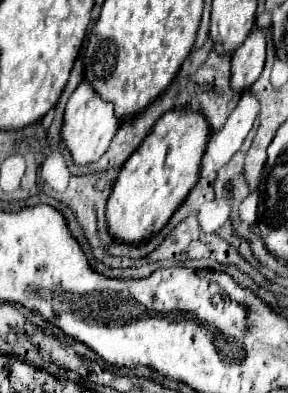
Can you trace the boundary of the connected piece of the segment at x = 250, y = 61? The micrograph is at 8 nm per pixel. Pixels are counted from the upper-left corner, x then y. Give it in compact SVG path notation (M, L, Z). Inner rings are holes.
M252 29L246 41L232 53L232 75L230 85L236 93L248 89L262 73L266 61L266 33Z

